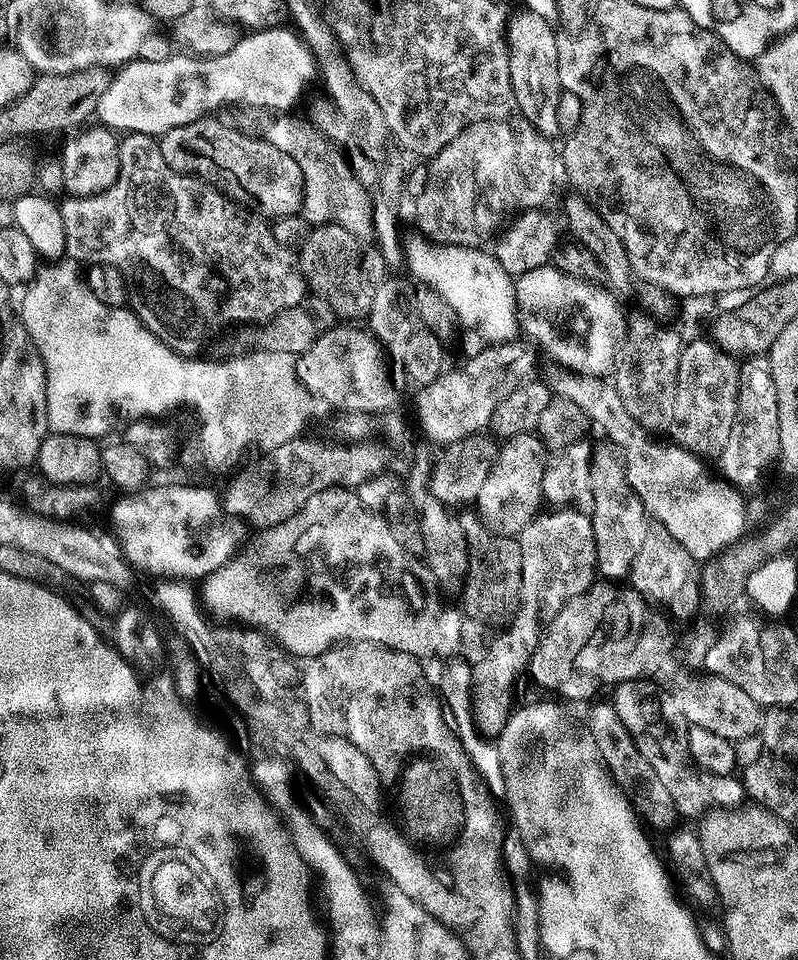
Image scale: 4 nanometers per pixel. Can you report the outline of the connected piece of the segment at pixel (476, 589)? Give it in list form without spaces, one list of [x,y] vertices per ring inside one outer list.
[[[461,515],[462,530],[468,543],[469,570],[464,579],[462,599],[463,615],[469,621],[477,620],[480,624],[503,625],[512,619],[520,607],[520,587],[522,586],[522,550],[520,541],[508,536],[498,536],[489,532],[480,521],[479,515]]]

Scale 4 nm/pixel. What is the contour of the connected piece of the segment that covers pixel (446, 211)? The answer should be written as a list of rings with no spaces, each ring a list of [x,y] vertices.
[[[511,119],[483,120],[474,122],[454,142],[442,146],[437,156],[431,157],[427,165],[429,178],[421,197],[414,200],[416,224],[419,235],[433,244],[449,244],[463,248],[480,248],[488,239],[491,241],[522,212],[540,210],[552,196],[558,176],[558,148],[549,137],[526,122],[511,124]]]

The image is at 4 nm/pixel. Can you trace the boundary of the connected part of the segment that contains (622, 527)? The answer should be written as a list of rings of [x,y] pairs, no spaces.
[[[597,447],[592,453],[590,464],[590,494],[592,495],[592,529],[594,530],[594,546],[596,547],[596,570],[601,577],[616,582],[627,577],[642,542],[650,527],[650,516],[644,504],[636,496],[628,480],[628,469],[617,449]]]

